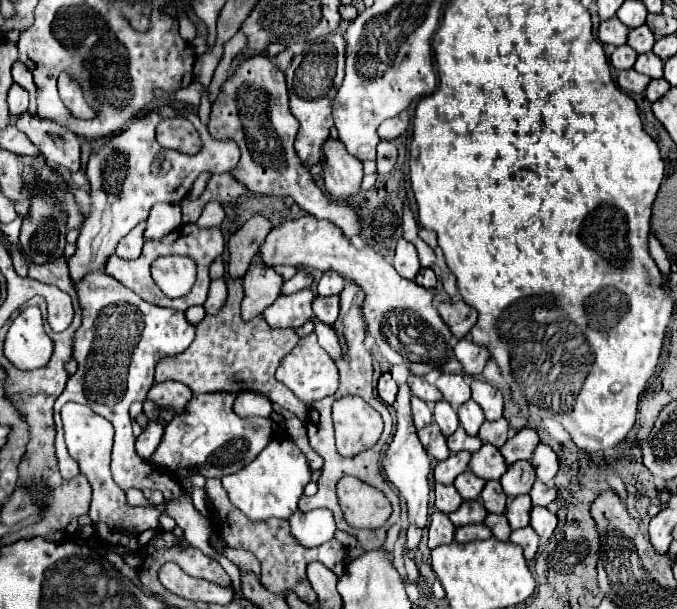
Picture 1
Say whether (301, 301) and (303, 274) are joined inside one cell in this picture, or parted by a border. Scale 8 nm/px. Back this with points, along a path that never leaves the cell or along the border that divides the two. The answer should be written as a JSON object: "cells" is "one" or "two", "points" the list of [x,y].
{"cells":"two","points":[[282,294],[288,295],[291,293],[296,293],[297,291],[301,291],[301,289],[310,288]]}

